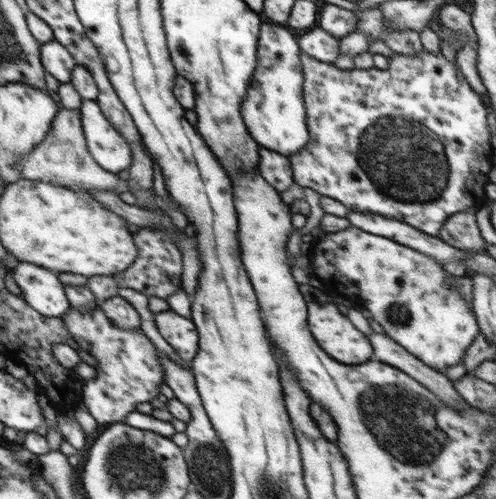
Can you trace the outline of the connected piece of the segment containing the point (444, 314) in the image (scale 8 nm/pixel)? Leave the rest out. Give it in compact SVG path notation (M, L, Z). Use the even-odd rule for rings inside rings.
M350 225L342 231L325 232L322 238L315 237L306 256L317 286L327 287L356 307L369 311L388 337L436 371L462 363L466 349L480 333L473 308L462 299L460 290L451 286L455 277L429 255Z

